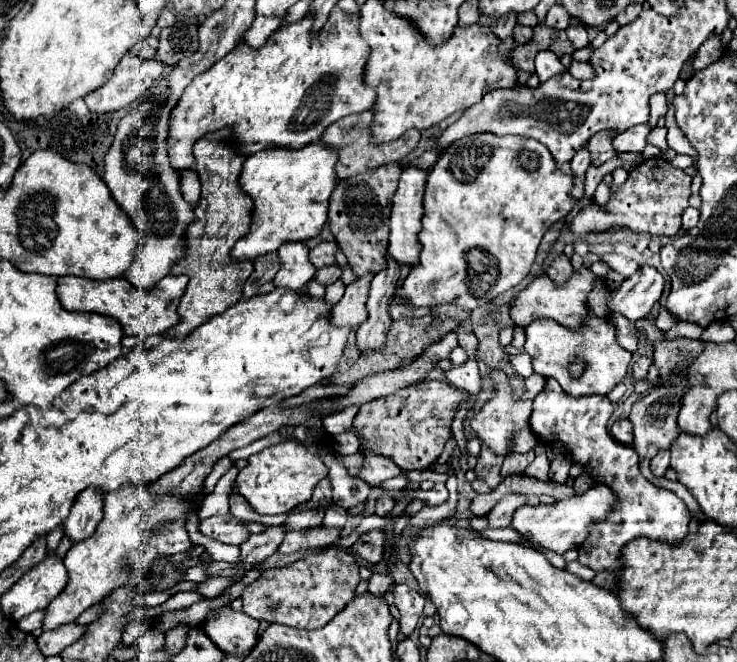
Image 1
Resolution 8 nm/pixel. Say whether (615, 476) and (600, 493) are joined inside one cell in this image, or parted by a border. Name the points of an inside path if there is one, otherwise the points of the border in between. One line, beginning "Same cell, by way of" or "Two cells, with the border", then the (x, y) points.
Two cells, with the border (579, 548), (588, 540), (589, 533), (592, 533), (592, 528), (595, 525), (604, 524), (619, 504), (617, 494), (609, 487), (609, 484), (594, 482)

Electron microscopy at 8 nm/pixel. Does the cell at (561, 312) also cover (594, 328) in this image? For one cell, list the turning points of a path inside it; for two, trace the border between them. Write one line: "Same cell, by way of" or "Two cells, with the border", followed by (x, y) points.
Two cells, with the border (525, 328), (537, 319), (552, 319), (564, 328), (579, 330), (587, 322), (590, 310)

